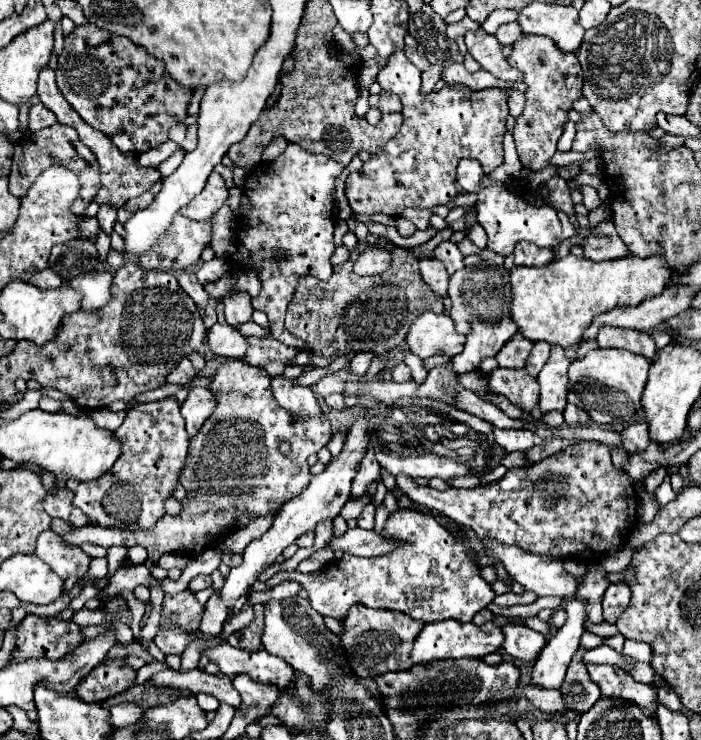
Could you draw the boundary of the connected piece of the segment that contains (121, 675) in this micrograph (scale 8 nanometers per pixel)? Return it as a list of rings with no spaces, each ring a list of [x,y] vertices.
[[[121,660],[103,662],[77,684],[77,696],[85,702],[105,702],[107,698],[131,688],[133,680],[135,670],[127,668]]]

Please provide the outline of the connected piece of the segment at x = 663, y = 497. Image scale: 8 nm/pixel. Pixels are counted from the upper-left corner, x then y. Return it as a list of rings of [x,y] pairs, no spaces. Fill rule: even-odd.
[[[669,475],[665,476],[661,485],[656,489],[654,497],[659,508],[664,507],[676,498],[676,493],[673,492],[671,487]]]

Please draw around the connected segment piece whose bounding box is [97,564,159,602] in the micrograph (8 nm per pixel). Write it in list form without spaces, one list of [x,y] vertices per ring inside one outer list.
[[[131,564],[131,566],[127,566],[127,568],[119,568],[119,570],[115,572],[115,576],[109,578],[109,584],[107,584],[103,590],[97,590],[97,592],[99,592],[97,598],[99,598],[101,602],[105,602],[107,596],[111,596],[111,594],[115,594],[115,592],[135,590],[139,584],[143,584],[143,586],[149,588],[149,586],[155,584],[155,582],[159,582],[159,580],[155,580],[155,578],[149,576],[149,570],[147,570],[145,564]]]

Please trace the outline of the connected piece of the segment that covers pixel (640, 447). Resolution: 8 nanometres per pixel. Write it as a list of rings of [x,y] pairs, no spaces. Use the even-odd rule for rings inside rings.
[[[637,422],[633,426],[623,428],[621,436],[623,436],[623,448],[629,454],[643,452],[649,446],[649,442],[651,442],[649,440],[649,432],[647,432],[647,424],[643,424],[643,422]]]

